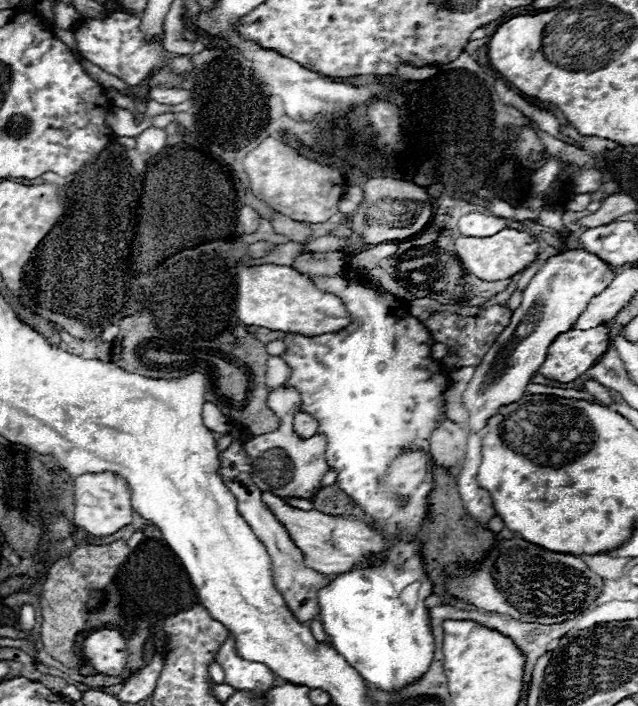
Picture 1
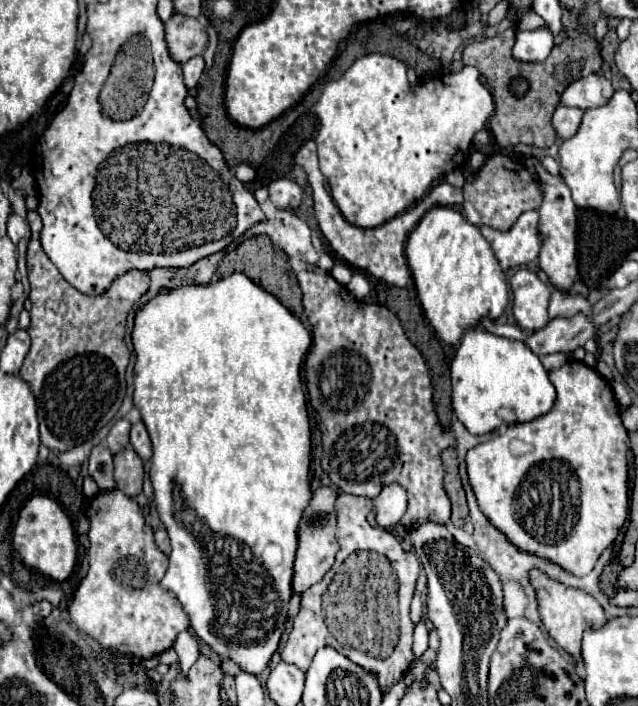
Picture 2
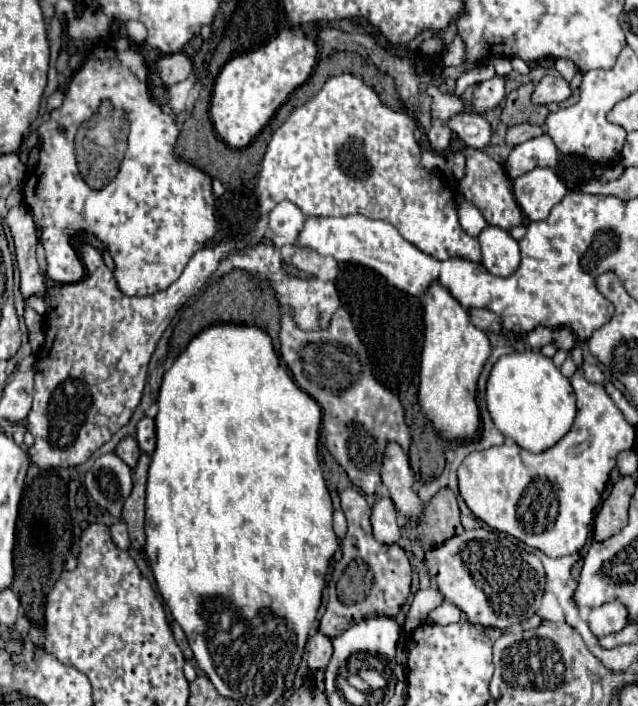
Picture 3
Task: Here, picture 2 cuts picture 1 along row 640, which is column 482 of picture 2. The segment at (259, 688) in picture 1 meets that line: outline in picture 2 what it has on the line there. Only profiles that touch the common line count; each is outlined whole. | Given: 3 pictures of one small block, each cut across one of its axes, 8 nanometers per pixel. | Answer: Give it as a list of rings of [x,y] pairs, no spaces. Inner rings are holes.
[[[536,210],[524,212],[518,218],[518,222],[506,232],[494,230],[490,226],[478,226],[478,228],[482,236],[490,242],[502,270],[524,266],[538,258],[542,236],[538,234],[538,212]]]

